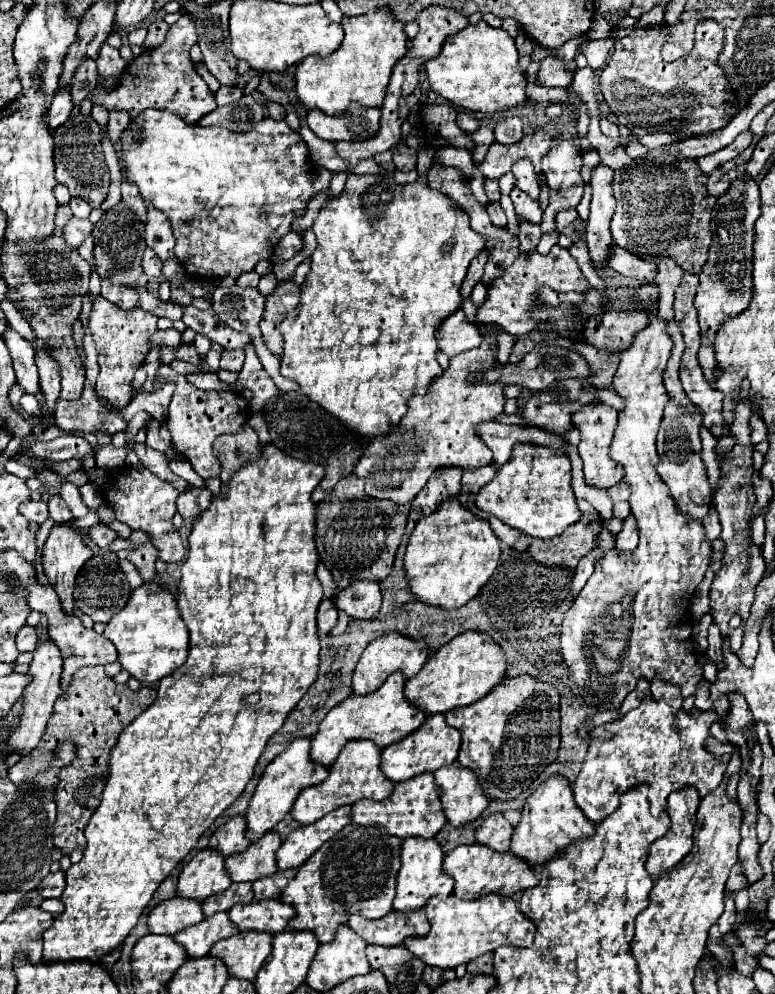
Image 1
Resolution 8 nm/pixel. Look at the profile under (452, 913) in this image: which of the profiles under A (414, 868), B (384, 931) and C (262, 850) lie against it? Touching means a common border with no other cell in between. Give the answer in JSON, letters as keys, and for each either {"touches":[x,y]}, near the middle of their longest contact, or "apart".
{"A":{"touches":[437,897]},"B":{"touches":[422,936]},"C":"apart"}

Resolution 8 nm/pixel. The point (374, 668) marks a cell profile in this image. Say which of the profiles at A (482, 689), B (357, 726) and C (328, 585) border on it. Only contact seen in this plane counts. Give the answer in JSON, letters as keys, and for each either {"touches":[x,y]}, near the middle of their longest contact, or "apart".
{"A":{"touches":[420,668]},"B":{"touches":[382,683]},"C":"apart"}

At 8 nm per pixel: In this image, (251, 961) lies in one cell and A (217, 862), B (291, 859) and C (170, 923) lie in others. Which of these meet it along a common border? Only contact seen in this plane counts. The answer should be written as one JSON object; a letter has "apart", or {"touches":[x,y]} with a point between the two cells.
{"A":"apart","B":"apart","C":"apart"}

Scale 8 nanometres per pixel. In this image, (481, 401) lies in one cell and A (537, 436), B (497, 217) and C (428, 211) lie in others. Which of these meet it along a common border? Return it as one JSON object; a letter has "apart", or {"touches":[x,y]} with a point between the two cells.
{"A":{"touches":[482,439]},"B":"apart","C":{"touches":[406,409]}}

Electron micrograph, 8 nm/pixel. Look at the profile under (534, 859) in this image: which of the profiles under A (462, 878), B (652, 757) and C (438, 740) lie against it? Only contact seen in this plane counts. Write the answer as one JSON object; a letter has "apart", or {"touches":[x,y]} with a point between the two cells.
{"A":{"touches":[523,861]},"B":{"touches":[580,808]},"C":"apart"}

